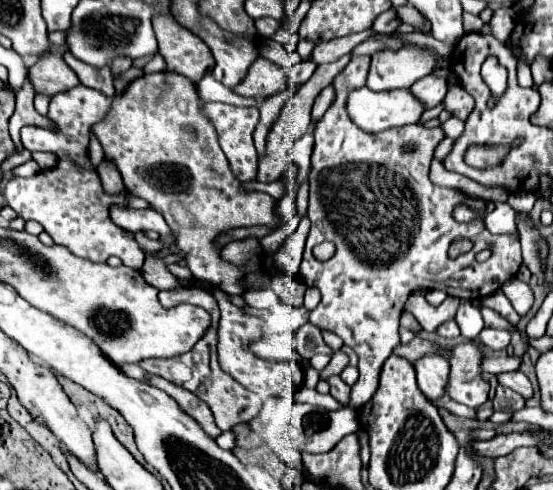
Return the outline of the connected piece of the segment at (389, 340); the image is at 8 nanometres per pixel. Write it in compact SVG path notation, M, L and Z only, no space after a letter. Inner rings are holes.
M369 55L354 57L333 79L331 85L335 89L335 99L321 121L315 123L313 137L315 147L311 155L311 171L309 171L309 219L311 231L305 243L305 253L299 269L299 279L307 287L317 287L321 291L321 303L313 311L313 325L321 329L329 329L349 345L359 357L359 379L351 387L349 407L357 409L371 399L379 385L379 371L385 359L393 353L393 349L401 343L399 339L399 315L403 311L403 303L415 287L425 289L441 289L451 297L459 299L483 299L495 293L505 281L515 277L521 265L521 247L513 235L491 235L483 219L473 223L457 223L453 219L453 207L457 203L473 205L473 209L483 209L481 201L473 201L467 195L461 195L455 189L437 187L429 179L429 161L433 157L435 145L443 139L443 131L439 127L425 129L423 125L403 125L389 127L381 133L367 133L359 129L345 111L345 97L349 91L365 86L365 75L369 69ZM455 239L469 239L473 249L465 253L465 269L457 265L455 259L447 257L447 249ZM331 241L335 245L335 253L327 261L319 261L313 255L313 247ZM481 249L491 249L491 259L485 263L475 261L475 253Z

